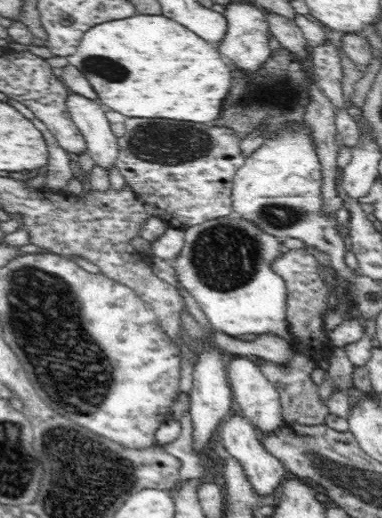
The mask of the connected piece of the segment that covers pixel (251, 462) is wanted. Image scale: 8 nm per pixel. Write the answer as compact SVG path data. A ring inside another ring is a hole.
M231 415L231 417L223 419L217 430L217 435L221 439L224 449L238 460L239 465L243 466L243 470L249 478L249 483L255 488L255 492L261 496L276 494L277 489L285 479L283 478L285 477L285 466L265 450L263 443L257 437L255 427L248 419L241 415Z

